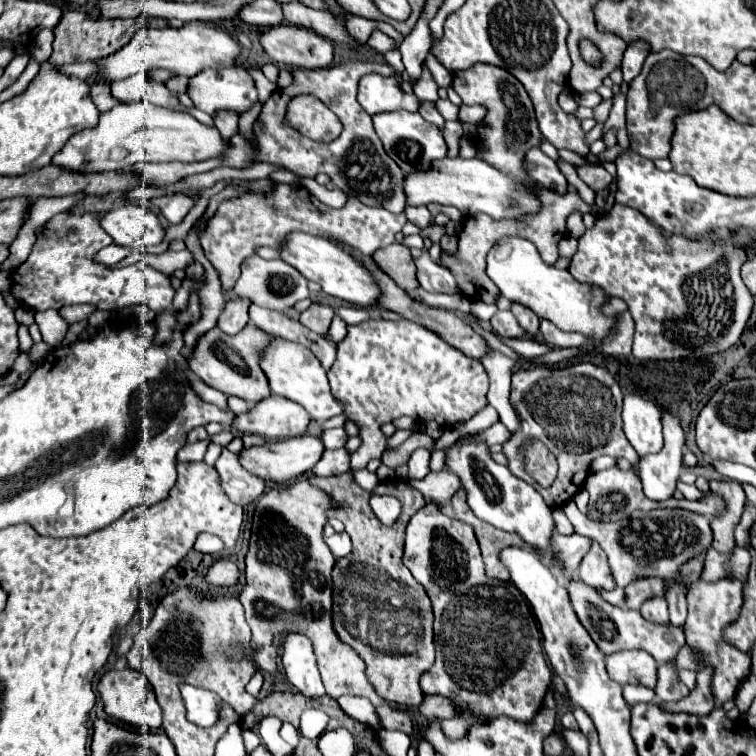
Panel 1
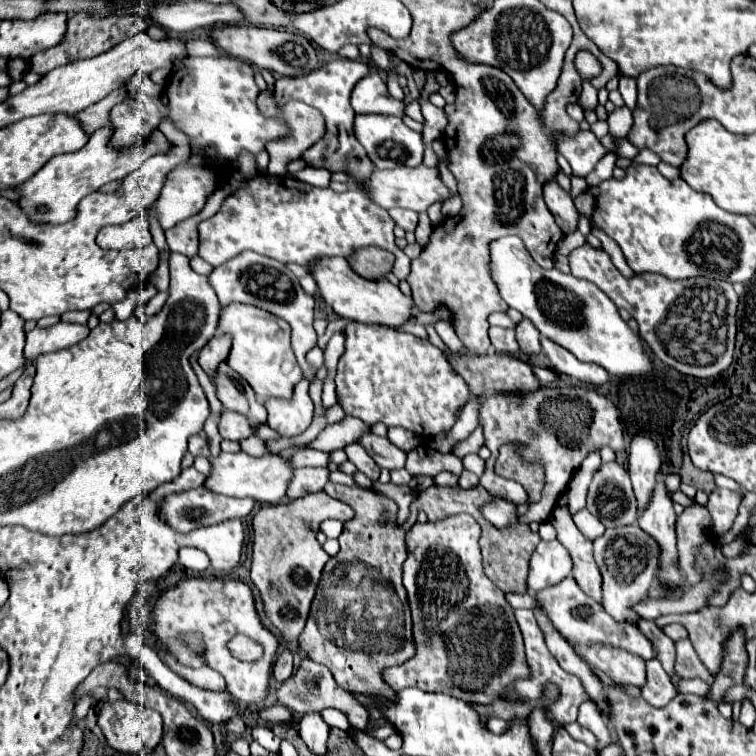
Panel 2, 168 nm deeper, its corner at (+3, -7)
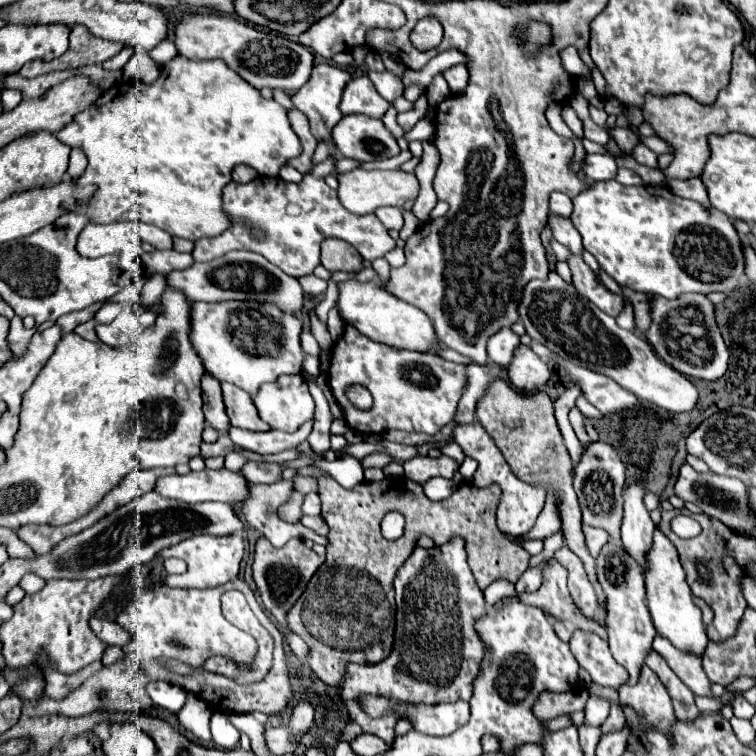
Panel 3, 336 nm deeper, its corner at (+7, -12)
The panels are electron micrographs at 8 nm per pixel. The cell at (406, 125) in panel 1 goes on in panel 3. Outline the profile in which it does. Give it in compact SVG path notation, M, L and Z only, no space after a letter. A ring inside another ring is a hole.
M344 116L332 128L332 140L342 156L360 162L386 160L400 152L396 138L370 116Z

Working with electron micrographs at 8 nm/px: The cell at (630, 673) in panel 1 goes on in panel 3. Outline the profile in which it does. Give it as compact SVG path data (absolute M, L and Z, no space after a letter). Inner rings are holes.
M574 630L568 646L578 666L590 674L592 682L600 686L618 688L628 680L628 672L616 660L612 660L608 642L600 636L592 632Z

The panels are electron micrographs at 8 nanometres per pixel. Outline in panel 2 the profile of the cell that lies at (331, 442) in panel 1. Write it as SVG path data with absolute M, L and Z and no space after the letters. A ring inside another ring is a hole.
M302 449L302 451L294 453L290 457L290 461L292 461L294 467L306 467L306 465L326 467L330 463L330 453L324 453L324 451L318 451L318 449Z

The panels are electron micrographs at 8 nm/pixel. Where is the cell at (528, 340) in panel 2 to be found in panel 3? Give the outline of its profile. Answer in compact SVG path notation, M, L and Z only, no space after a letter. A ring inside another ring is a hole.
M518 346L508 368L508 382L518 392L534 394L542 390L542 386L552 378L552 374L554 372L530 350L530 346Z

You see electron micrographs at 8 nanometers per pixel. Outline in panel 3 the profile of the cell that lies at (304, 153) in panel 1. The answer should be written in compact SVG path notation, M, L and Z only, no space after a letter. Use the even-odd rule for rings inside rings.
M324 62L316 64L310 80L296 94L292 94L292 102L300 112L308 116L312 134L318 140L330 138L334 124L342 118L338 104L348 80L350 80L348 72L334 64Z

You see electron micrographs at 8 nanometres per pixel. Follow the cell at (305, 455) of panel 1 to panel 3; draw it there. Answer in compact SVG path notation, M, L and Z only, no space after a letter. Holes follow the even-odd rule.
M200 470L188 472L186 476L170 474L156 480L156 494L172 500L182 500L186 504L198 502L226 502L238 504L248 496L248 482L238 472L228 470Z

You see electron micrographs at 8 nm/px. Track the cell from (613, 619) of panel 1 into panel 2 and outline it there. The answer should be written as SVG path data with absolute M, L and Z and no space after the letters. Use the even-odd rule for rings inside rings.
M572 579L572 585L570 581L562 581L554 587L546 587L544 591L536 593L536 597L524 593L524 595L506 595L510 605L514 609L534 609L536 605L540 605L548 619L558 627L558 631L570 639L576 647L588 647L592 643L604 643L604 645L612 645L612 647L618 647L618 649L624 649L628 653L634 653L634 655L642 655L644 659L656 659L656 649L652 647L652 643L648 643L648 639L638 631L638 627L634 623L616 623L616 619L612 619L602 603L594 601L592 597L584 595L582 589L576 585L576 581Z

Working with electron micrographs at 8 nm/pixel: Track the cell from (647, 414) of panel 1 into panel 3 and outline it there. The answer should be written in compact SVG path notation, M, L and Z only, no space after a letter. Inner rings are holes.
M640 484L630 486L624 492L624 520L622 520L622 546L646 570L646 554L652 548L654 522L650 520L648 510L642 504L644 490Z

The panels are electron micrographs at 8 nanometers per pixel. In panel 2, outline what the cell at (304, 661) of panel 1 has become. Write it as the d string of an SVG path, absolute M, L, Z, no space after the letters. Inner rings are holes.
M308 711L300 717L298 723L298 733L304 739L304 743L308 745L308 749L316 755L324 755L326 753L326 739L328 739L328 731L330 727L326 725L326 721L322 719L320 711Z

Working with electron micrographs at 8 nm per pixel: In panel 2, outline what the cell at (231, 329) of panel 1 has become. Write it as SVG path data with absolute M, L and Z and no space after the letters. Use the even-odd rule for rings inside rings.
M214 335L206 345L204 349L198 353L198 363L200 367L212 375L218 367L220 361L228 359L228 351L232 349L232 339L228 339L228 335Z

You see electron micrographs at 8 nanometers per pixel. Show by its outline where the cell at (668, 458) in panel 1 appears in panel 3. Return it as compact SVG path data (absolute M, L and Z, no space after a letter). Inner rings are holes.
M654 532L654 544L648 552L648 570L646 570L646 602L652 614L654 626L660 636L668 638L678 650L702 656L708 646L706 628L702 622L700 608L692 602L692 592L686 584L686 574L678 562L678 552L672 542L662 534Z

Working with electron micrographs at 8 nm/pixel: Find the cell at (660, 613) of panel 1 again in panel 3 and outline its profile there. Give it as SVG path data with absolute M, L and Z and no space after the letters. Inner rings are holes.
M650 652L646 658L646 666L650 666L658 674L662 684L668 688L672 702L674 702L676 718L684 720L684 722L696 720L696 714L700 714L700 712L694 704L694 694L690 692L690 688L686 684L682 684L678 680L678 676L672 672L672 668L666 664L666 660L658 652Z

